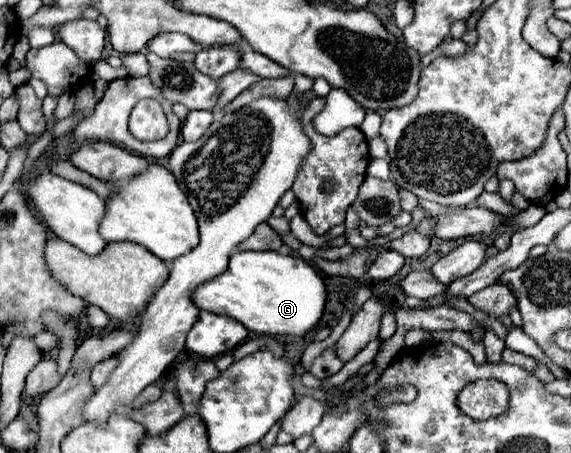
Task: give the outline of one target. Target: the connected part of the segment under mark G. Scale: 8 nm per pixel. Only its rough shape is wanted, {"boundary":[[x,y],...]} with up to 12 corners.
{"boundary":[[235,252],[201,310],[301,338],[327,288],[301,256]]}

